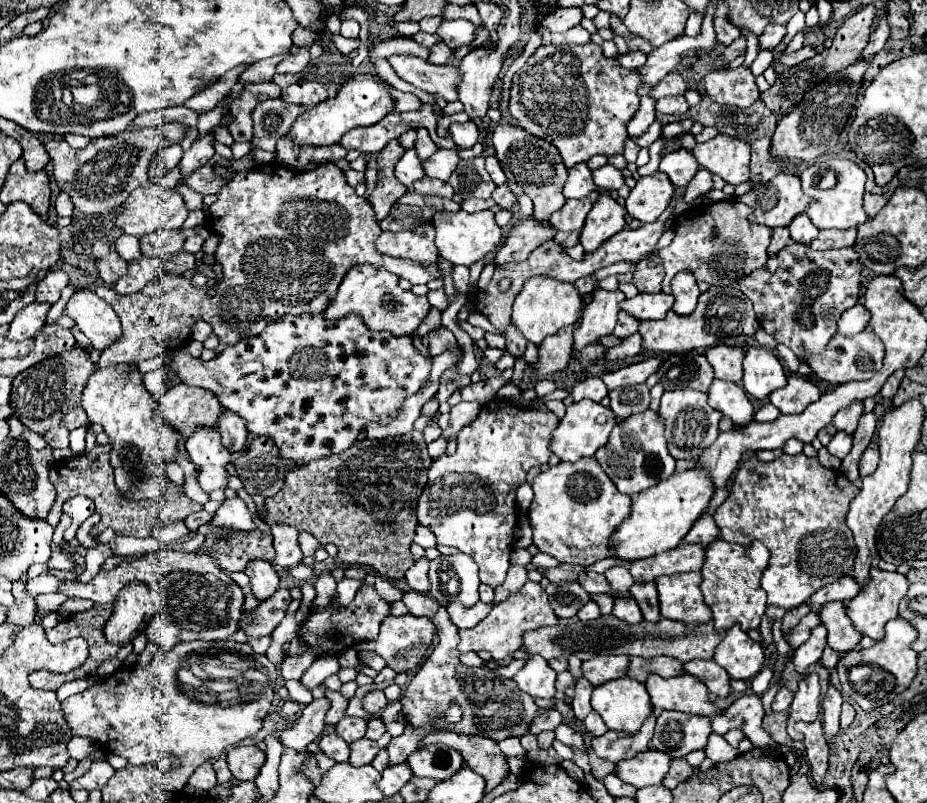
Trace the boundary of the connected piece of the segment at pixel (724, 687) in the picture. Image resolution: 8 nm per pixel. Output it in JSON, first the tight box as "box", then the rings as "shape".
{"box":[685,659,731,697],"shape":[[[713,659],[711,661],[689,661],[685,663],[685,671],[689,675],[699,677],[707,685],[707,689],[717,697],[727,697],[731,693],[729,675]]]}

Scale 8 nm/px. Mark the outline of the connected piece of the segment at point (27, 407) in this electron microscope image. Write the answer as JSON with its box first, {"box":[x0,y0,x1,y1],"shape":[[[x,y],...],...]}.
{"box":[11,345,95,435],"shape":[[[73,345],[73,349],[59,353],[57,357],[49,357],[23,373],[19,373],[13,379],[11,389],[11,409],[13,415],[19,417],[19,421],[33,433],[45,435],[53,427],[65,427],[69,431],[77,427],[89,427],[89,419],[85,409],[81,407],[81,393],[93,375],[95,365],[91,359],[91,353],[79,345]]]}

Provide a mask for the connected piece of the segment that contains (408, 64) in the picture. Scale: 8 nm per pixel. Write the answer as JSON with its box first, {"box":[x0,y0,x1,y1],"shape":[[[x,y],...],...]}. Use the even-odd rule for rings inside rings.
{"box":[389,55,461,101],"shape":[[[407,55],[389,57],[389,63],[403,81],[431,95],[439,95],[445,101],[457,101],[457,85],[461,83],[459,67],[453,65],[435,67],[421,57],[407,57]]]}

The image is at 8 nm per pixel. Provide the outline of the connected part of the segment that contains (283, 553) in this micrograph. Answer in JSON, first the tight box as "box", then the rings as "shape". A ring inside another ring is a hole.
{"box":[271,525,303,567],"shape":[[[273,525],[271,533],[273,533],[273,547],[277,551],[275,565],[279,565],[279,567],[299,565],[299,561],[303,557],[301,549],[297,545],[299,531],[295,527],[287,527],[287,525]]]}

